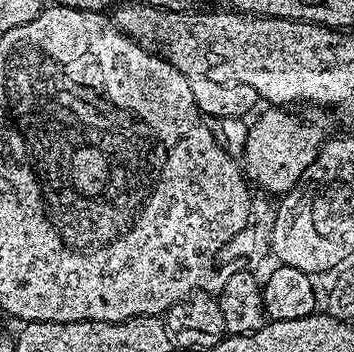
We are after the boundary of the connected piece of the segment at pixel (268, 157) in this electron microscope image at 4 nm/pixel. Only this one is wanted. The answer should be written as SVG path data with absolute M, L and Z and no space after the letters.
M280 105L268 109L256 124L253 122L249 126L248 140L242 152L242 167L247 178L255 186L257 183L261 192L272 197L283 196L284 192L299 184L302 176L309 174L320 155L320 148L326 142L322 120L307 119L292 111L295 110L285 109Z

